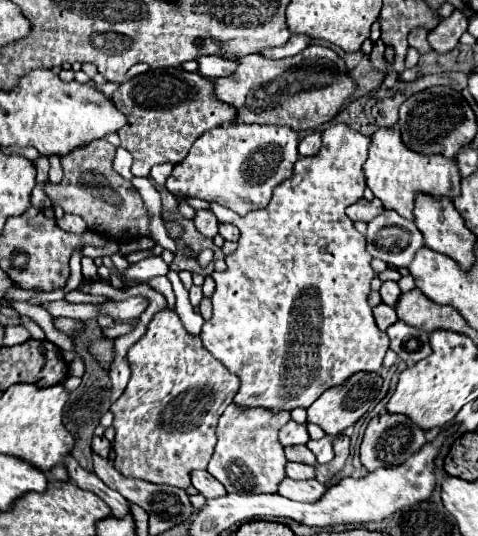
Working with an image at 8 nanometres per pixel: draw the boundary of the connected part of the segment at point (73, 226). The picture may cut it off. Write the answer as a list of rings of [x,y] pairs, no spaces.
[[[64,215],[62,219],[58,219],[56,221],[58,223],[58,227],[60,229],[64,229],[64,231],[68,231],[68,233],[84,233],[86,231],[86,225],[84,225],[84,221],[80,219],[80,217],[76,217],[76,215]]]

